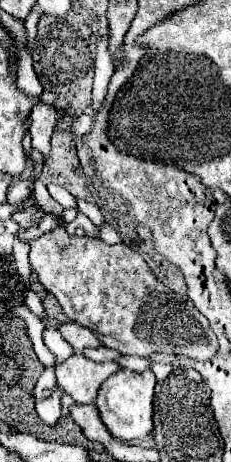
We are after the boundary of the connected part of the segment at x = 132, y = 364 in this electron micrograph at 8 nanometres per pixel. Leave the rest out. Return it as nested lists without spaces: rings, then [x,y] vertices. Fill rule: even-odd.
[[[123,357],[119,359],[119,365],[125,369],[133,369],[133,371],[145,371],[149,367],[149,359],[147,357]]]

